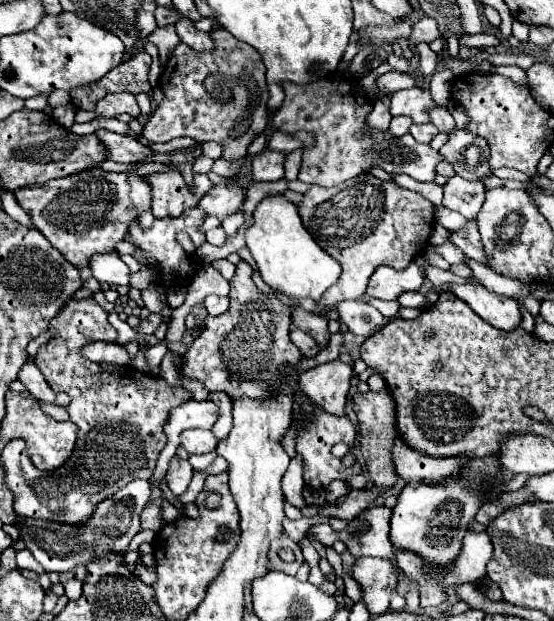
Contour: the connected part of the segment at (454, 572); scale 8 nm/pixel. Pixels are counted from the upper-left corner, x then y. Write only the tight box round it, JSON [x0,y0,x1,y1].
[422,531,494,589]

